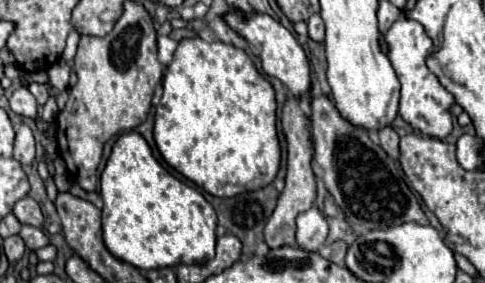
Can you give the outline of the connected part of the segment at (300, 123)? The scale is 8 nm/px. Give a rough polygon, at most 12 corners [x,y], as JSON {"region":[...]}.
{"region":[[297,97],[281,115],[287,177],[265,243],[295,245],[295,217],[315,203],[309,119]]}

